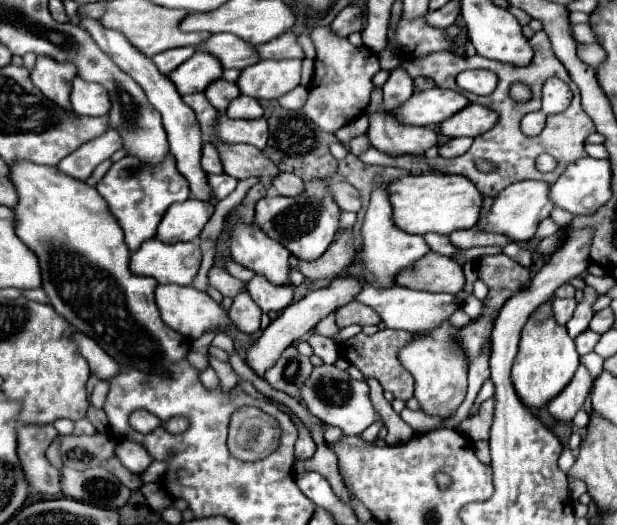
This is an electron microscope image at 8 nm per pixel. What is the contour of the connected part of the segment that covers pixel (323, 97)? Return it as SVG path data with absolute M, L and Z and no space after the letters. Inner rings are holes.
M315 27L311 31L311 41L315 45L315 73L309 85L309 99L303 105L303 113L327 133L335 133L353 119L357 119L369 105L371 93L375 91L373 75L381 69L377 53L367 47L353 47L349 39L339 39L329 31L329 27Z

